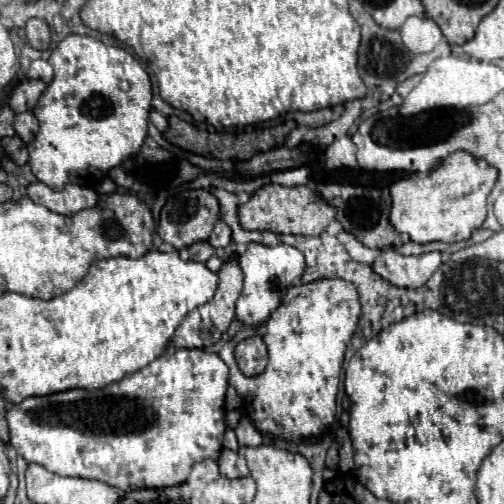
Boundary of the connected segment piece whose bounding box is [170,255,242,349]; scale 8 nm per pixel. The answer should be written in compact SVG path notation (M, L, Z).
M236 255L232 257L232 261L224 263L222 269L218 271L218 289L214 293L214 297L200 305L198 311L192 311L186 315L186 319L180 323L180 327L174 331L172 339L170 339L170 345L178 348L206 348L216 343L220 339L220 335L228 329L228 325L232 323L234 319L234 305L236 305L236 299L242 291L242 271L238 267L238 261L236 261Z

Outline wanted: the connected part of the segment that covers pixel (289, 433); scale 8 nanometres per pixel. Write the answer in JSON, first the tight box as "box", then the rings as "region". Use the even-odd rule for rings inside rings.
{"box":[230,279,360,443],"region":[[[316,279],[312,283],[300,283],[300,285],[292,285],[288,287],[288,299],[282,301],[282,305],[272,313],[272,317],[268,319],[266,325],[254,329],[254,327],[242,327],[240,333],[234,335],[234,339],[230,341],[232,345],[240,343],[242,339],[246,337],[252,337],[252,335],[260,335],[268,347],[268,365],[266,365],[266,371],[258,377],[244,377],[240,371],[230,371],[230,387],[236,389],[240,401],[242,401],[242,411],[252,419],[252,423],[256,425],[256,429],[260,433],[266,433],[266,435],[274,435],[278,439],[286,439],[288,443],[302,443],[304,439],[308,437],[316,437],[316,439],[322,439],[324,431],[334,423],[334,417],[336,417],[336,393],[338,393],[338,383],[340,383],[340,371],[342,371],[342,363],[344,363],[344,351],[346,351],[346,345],[350,343],[356,327],[358,327],[358,319],[360,319],[360,297],[358,297],[358,291],[356,287],[352,287],[352,283],[344,281],[344,279]]]}

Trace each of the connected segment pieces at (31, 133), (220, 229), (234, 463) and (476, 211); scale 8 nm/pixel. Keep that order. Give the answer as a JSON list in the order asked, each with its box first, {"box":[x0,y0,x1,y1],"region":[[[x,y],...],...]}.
[{"box":[14,111,38,143],"region":[[[32,111],[18,113],[14,119],[14,131],[24,143],[30,143],[38,133],[38,119],[34,117],[34,113]]]},{"box":[208,221,232,249],"region":[[[218,221],[218,223],[214,225],[214,231],[212,231],[208,243],[210,243],[214,249],[220,249],[220,247],[228,247],[230,239],[232,239],[230,227],[228,227],[224,221]]]},{"box":[218,449,250,479],"region":[[[222,449],[220,459],[218,459],[218,465],[220,465],[220,473],[224,477],[230,477],[230,479],[248,477],[250,475],[248,465],[246,465],[246,459],[240,453],[234,453],[230,449]]]},{"box":[390,151,498,243],"region":[[[466,151],[452,153],[436,171],[417,173],[390,187],[392,227],[414,243],[466,241],[486,219],[486,197],[490,195],[498,171],[486,161],[478,161]]]}]

